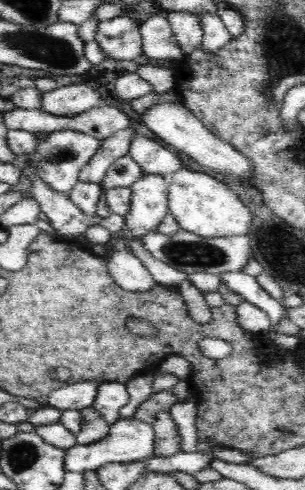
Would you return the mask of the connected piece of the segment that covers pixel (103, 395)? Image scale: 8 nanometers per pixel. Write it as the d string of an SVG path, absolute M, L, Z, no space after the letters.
M104 381L98 386L94 408L102 414L108 425L121 419L120 410L129 403L129 394L126 383Z

